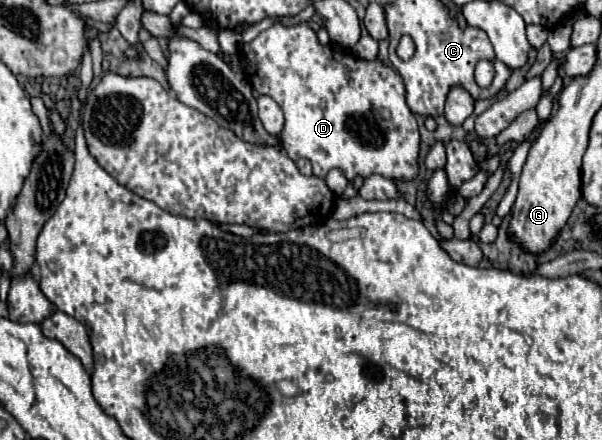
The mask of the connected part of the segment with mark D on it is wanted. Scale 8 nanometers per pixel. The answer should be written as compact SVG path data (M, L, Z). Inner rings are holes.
M274 24L260 32L252 42L242 44L244 74L248 76L254 90L266 94L278 102L284 112L284 130L280 142L284 152L292 158L306 158L312 164L314 176L326 178L332 168L340 168L352 182L356 176L368 178L380 174L390 180L414 180L418 176L418 154L420 154L420 132L414 114L406 104L404 80L394 68L386 66L380 58L362 60L338 44L322 46L316 32L308 24ZM268 60L276 60L268 68ZM334 60L334 68L324 64Z

